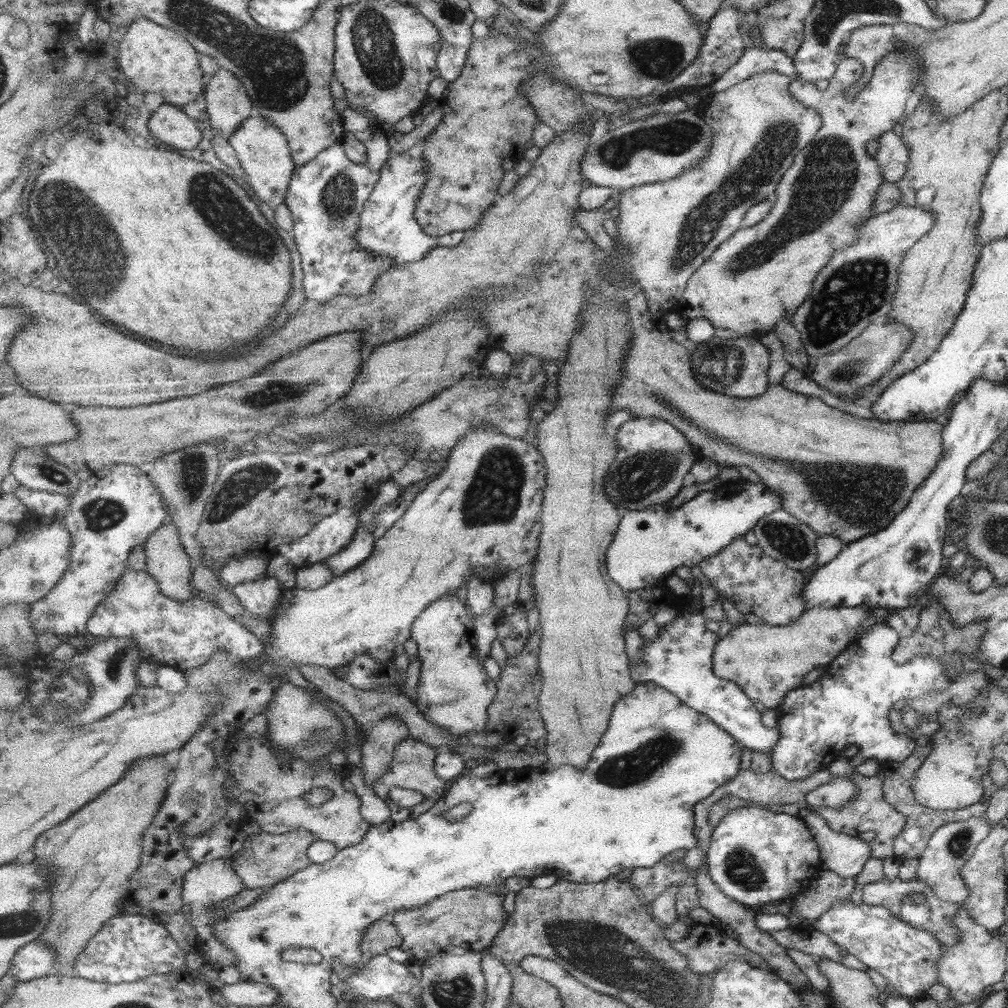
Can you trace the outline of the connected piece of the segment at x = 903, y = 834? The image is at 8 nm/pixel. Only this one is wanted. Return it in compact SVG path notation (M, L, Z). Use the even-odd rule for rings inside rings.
M930 744L916 746L907 758L899 762L886 762L881 766L883 769L883 778L881 779L883 800L906 818L906 823L903 824L902 831L895 836L893 842L894 852L901 857L901 860L905 860L906 858L918 859L921 856L921 851L925 848L925 841L927 841L932 832L942 824L967 820L972 816L982 816L987 808L989 797L995 791L994 784L990 781L990 776L984 774L982 776L980 797L975 804L966 806L965 808L958 808L957 810L933 810L932 808L921 806L914 799L913 793L910 790L909 780L911 773L915 772L923 760L925 760L929 749Z

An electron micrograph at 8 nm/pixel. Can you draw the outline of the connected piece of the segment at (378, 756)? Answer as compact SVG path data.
M388 716L369 727L368 737L361 745L360 763L368 786L373 787L390 770L398 744L409 737L410 728L396 716Z

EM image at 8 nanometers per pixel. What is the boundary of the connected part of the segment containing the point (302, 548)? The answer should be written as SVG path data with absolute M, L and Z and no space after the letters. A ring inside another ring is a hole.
M361 504L353 508L342 506L331 516L321 519L311 533L283 544L279 555L288 558L296 566L296 572L336 555L354 539L361 507Z

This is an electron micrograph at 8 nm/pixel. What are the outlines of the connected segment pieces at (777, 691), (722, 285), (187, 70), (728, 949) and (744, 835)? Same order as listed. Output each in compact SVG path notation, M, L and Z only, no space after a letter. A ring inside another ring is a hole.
M867 605L856 607L829 607L808 606L799 615L799 618L786 625L773 626L770 624L749 624L743 622L735 628L731 627L728 632L719 639L713 650L713 670L715 677L730 683L738 684L738 687L746 693L749 700L760 702L767 709L776 709L786 696L787 692L802 685L803 677L813 668L826 666L835 658L849 643L854 642L856 632L864 623L872 621L869 614L872 608Z
M907 50L891 52L891 54L883 56L883 60L879 60L873 67L872 75L867 81L867 84L855 93L855 95L847 97L847 93L845 92L847 92L850 86L861 76L861 73L861 66L857 64L853 58L843 58L841 56L834 75L828 80L828 85L825 90L818 90L812 82L799 80L790 81L788 86L790 95L803 104L804 107L812 108L819 114L821 119L820 127L814 134L814 137L794 156L789 168L781 175L779 182L776 184L775 192L773 193L775 197L777 197L777 200L775 200L772 209L767 211L756 225L739 228L725 243L718 244L718 250L714 251L710 258L695 271L695 274L690 278L690 282L687 285L686 294L684 294L684 306L677 310L684 317L687 317L689 320L703 317L711 323L714 329L725 328L733 332L752 334L754 337L766 331L771 331L778 320L781 320L784 316L793 316L796 308L805 300L807 293L811 290L811 284L815 275L821 270L821 267L827 264L831 255L834 254L836 250L843 250L856 241L856 228L870 216L872 206L874 206L875 191L877 191L878 186L882 183L880 166L874 161L874 158L865 151L865 144L867 144L868 140L878 138L882 132L891 131L894 124L901 121L905 102L907 102L907 98L909 98L909 95L913 92L913 88L918 84L920 65L917 64L917 60L913 58L913 52L911 52L911 50L909 50L909 52L907 52Z
M140 16L131 26L127 27L122 41L115 44L115 62L121 66L124 82L131 78L133 84L141 86L144 93L159 92L165 97L165 102L180 109L201 94L205 94L204 72L199 61L199 52L187 40L186 36L175 32L150 18Z
M718 924L692 925L687 939L671 944L688 958L690 967L699 974L710 974L730 960L773 971L758 954L745 949L735 939L725 938Z
M736 807L726 812L710 834L706 859L707 873L719 891L735 903L754 909L785 898L795 899L810 888L810 882L823 869L817 845L802 820L796 815L754 807Z

